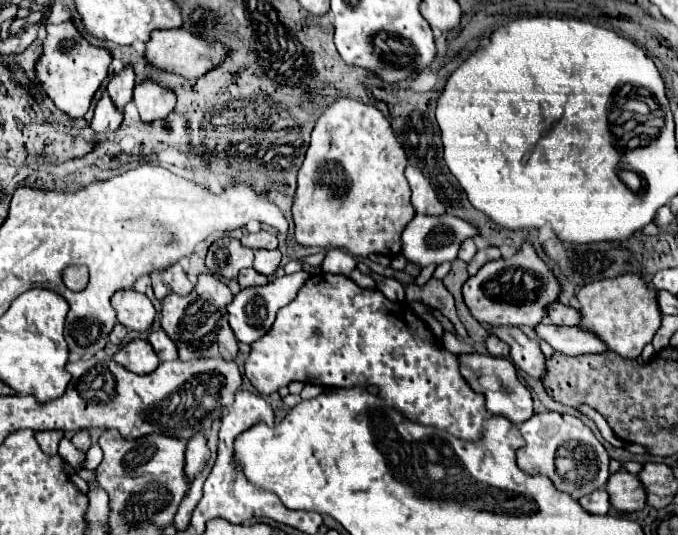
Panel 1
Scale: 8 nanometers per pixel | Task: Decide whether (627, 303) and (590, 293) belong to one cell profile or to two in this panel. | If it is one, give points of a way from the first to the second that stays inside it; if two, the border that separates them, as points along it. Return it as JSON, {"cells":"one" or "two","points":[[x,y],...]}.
{"cells":"one","points":[[610,293]]}

